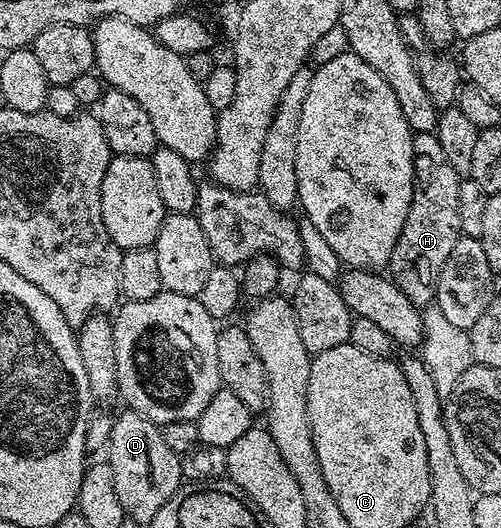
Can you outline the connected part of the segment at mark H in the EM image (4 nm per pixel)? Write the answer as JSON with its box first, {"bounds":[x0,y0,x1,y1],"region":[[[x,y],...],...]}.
{"bounds":[387,133,462,309],"region":[[[435,133],[412,136],[412,200],[402,225],[402,233],[394,245],[387,270],[390,278],[419,309],[433,302],[438,289],[439,274],[450,256],[450,249],[462,236],[459,221],[459,187],[461,178],[446,161],[444,150]]]}

